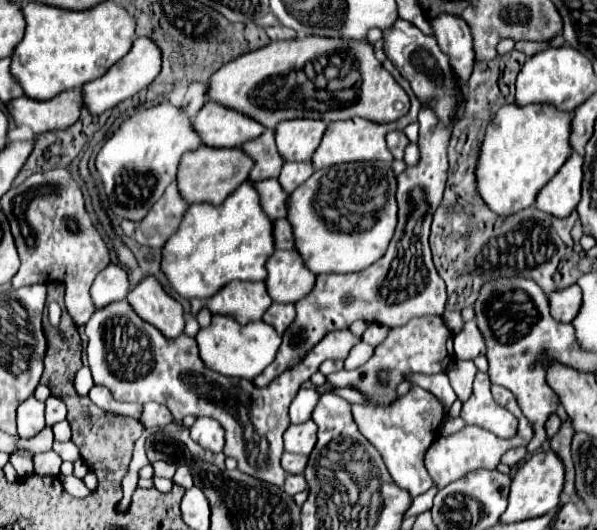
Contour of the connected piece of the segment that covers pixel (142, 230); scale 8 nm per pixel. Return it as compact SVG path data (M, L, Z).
M170 183L164 195L152 205L152 211L148 211L148 215L136 223L134 239L140 245L162 249L164 243L176 233L186 209L188 203L178 193L176 183Z

